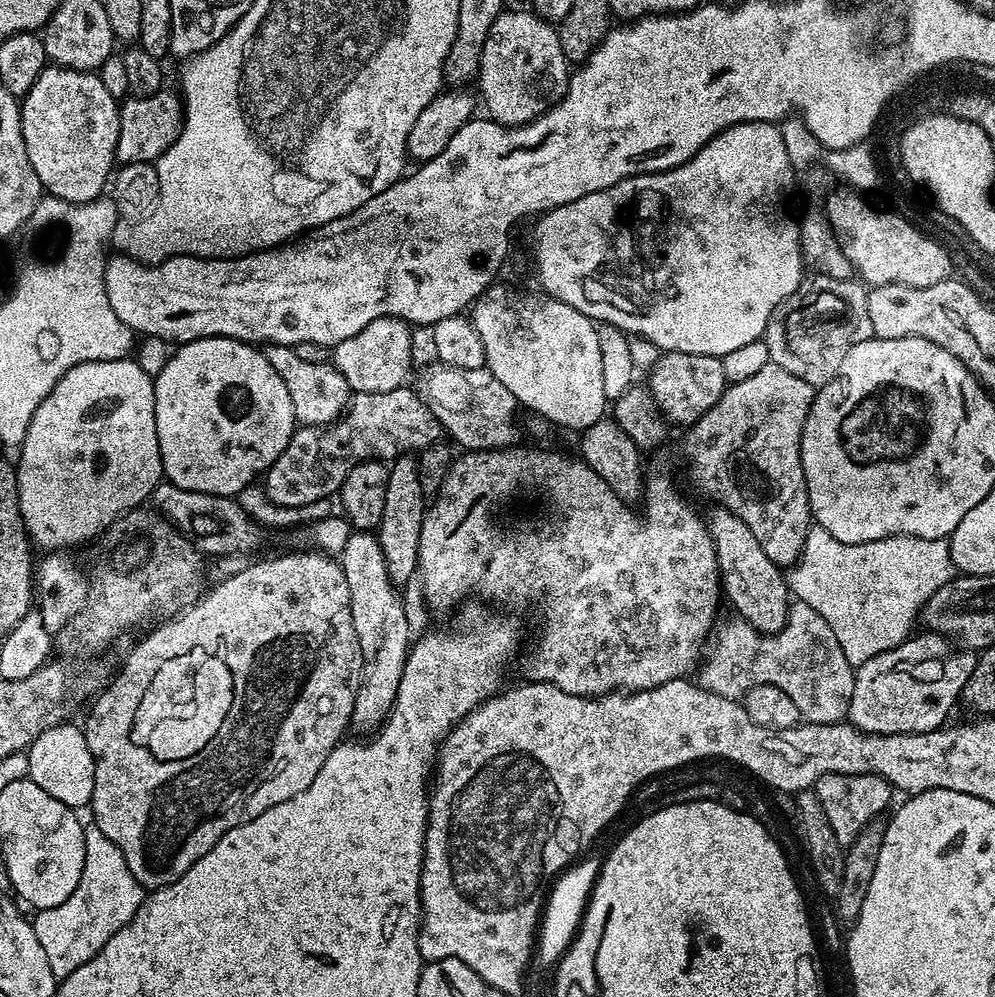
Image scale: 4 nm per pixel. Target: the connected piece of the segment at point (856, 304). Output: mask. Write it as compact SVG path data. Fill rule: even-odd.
M819 274L805 275L798 290L790 294L770 314L762 339L770 350L771 363L790 370L802 382L819 386L830 382L842 366L842 358L850 346L873 339L870 309L866 306L868 292L855 279L835 280Z

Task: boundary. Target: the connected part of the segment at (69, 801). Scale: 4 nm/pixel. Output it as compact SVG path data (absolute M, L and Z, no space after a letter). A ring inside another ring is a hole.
M65 722L43 731L27 749L29 779L73 810L84 809L91 803L94 788L93 754L86 744L84 731L79 725Z

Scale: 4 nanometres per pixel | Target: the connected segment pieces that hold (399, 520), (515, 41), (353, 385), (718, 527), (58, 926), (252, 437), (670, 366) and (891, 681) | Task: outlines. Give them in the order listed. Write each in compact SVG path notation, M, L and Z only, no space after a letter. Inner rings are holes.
M409 454L397 456L391 461L386 482L386 506L382 506L382 518L378 539L386 562L386 570L393 584L402 586L417 575L418 542L422 534L422 522L426 511L426 497L421 479L418 478L417 457Z
M505 10L500 13L500 16L498 18L494 18L494 26L490 26L490 34L486 38L486 46L482 46L482 54L480 55L480 71L478 73L478 81L480 80L480 92L478 91L479 99L482 101L484 99L484 104L486 107L488 107L487 115L491 117L491 119L496 120L499 122L499 124L506 124L509 126L515 126L517 124L528 124L530 123L533 118L541 116L543 112L548 111L549 108L552 107L553 104L559 104L562 97L564 97L564 92L568 88L568 78L570 75L570 62L567 58L564 56L564 51L562 50L562 42L560 41L560 34L559 31L549 21L543 20L541 16L536 15L535 11L527 10L528 12L511 12L511 10Z
M383 316L366 330L358 330L354 338L346 338L346 342L337 344L331 353L331 363L346 378L353 393L369 392L370 394L386 394L395 388L405 387L408 371L414 365L410 358L410 338L412 328L408 321L399 320L397 316Z
M713 507L713 512L706 516L706 527L714 542L714 554L718 558L718 570L722 583L722 592L732 603L732 608L739 619L745 620L759 632L781 632L786 626L790 593L788 581L781 565L775 564L762 550L762 542L750 534L750 526L742 522L725 508Z
M94 826L85 827L84 849L86 858L82 866L82 878L78 878L78 886L62 906L41 908L31 917L34 934L38 934L38 942L42 942L42 950L46 950L46 958L50 961L50 970L54 970L57 981L65 980L78 966L90 962L122 926L134 918L134 914L142 906L146 890L130 874L130 866L126 866L126 858L122 858L122 850L102 834Z
M207 336L192 340L188 344L181 344L169 355L168 361L161 372L154 378L156 389L154 390L154 414L156 415L156 429L158 430L158 446L162 454L162 466L167 483L174 488L185 488L187 492L205 492L211 496L235 497L242 489L249 487L252 480L268 471L268 467L286 450L293 432L298 425L294 406L290 402L290 394L286 390L286 382L278 378L274 366L266 362L263 351L255 344L245 344L243 340L226 338L225 336Z
M664 352L660 361L647 373L646 387L654 398L656 409L669 425L684 424L691 426L706 414L722 398L729 382L722 371L720 357L710 354L682 354Z
M924 630L921 636L913 635L897 648L874 654L874 658L862 662L855 669L856 681L848 707L847 723L864 732L883 736L899 732L935 732L936 729L945 727L944 719L951 714L956 700L958 704L963 697L966 682L970 674L974 674L976 658L975 651L961 650L949 637L942 636L935 630Z

